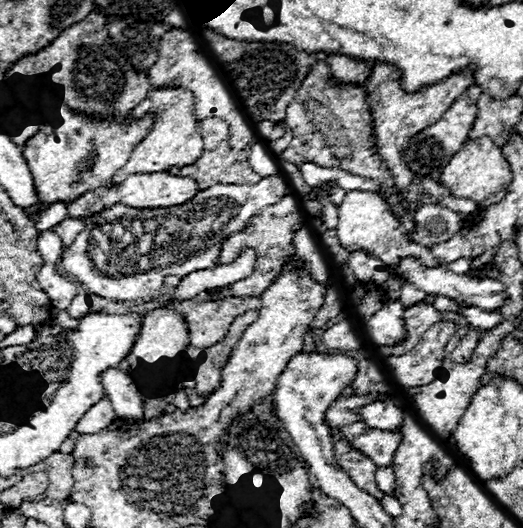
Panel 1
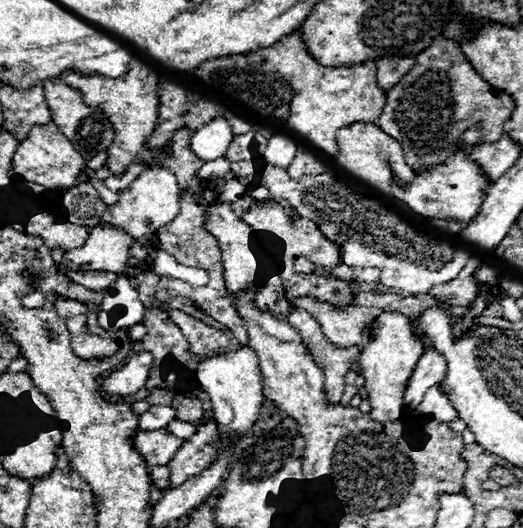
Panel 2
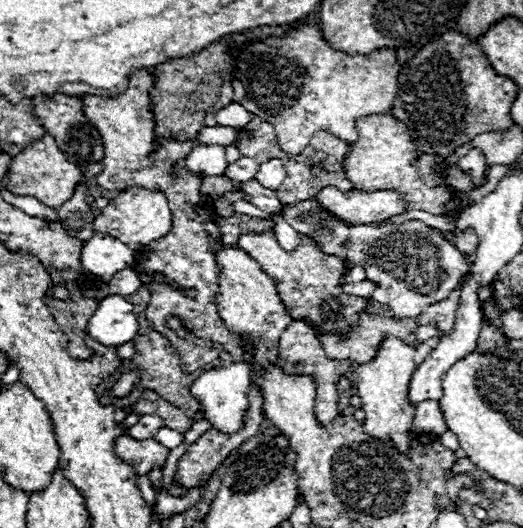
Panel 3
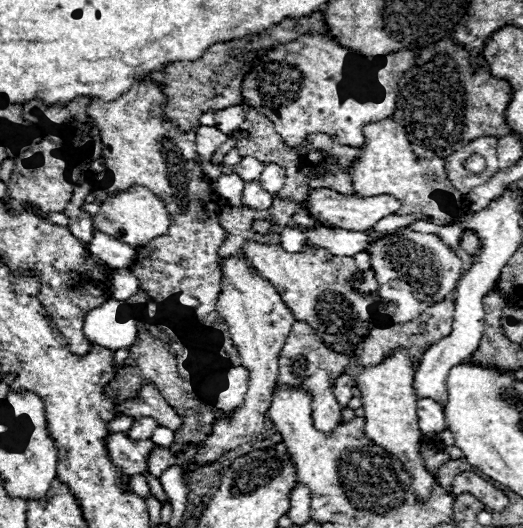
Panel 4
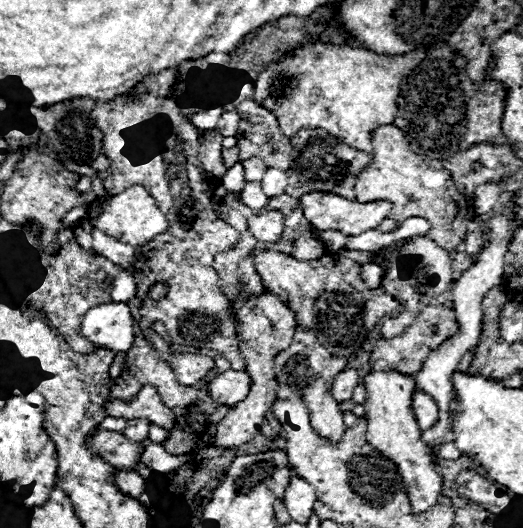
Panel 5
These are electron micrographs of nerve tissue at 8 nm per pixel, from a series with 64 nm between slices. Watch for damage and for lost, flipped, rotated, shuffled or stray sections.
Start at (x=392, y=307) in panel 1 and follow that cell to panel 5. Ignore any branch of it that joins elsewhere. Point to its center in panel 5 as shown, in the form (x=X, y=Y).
(x=110, y=325)

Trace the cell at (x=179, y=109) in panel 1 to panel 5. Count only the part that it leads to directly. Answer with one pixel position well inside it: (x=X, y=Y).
(x=415, y=185)

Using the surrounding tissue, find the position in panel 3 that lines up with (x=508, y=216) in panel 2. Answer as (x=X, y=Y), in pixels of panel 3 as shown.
(x=520, y=195)

